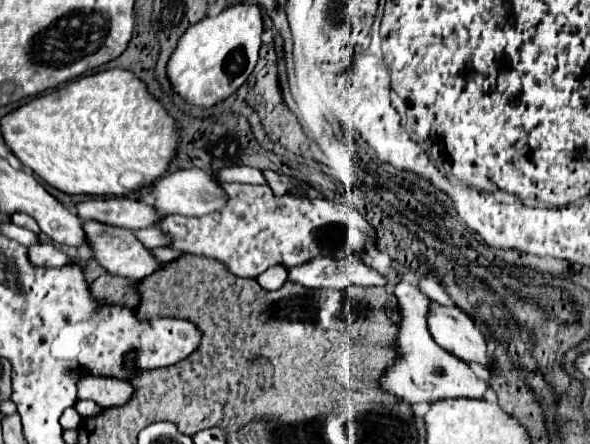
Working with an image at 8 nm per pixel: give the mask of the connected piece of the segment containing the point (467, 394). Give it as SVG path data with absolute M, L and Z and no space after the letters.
M399 282L393 294L397 296L401 306L401 324L397 340L401 356L381 378L383 390L409 404L433 404L445 398L485 398L487 382L479 378L467 362L459 362L459 358L447 354L441 346L433 342L427 330L429 296L419 286L409 282Z

